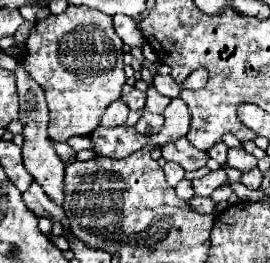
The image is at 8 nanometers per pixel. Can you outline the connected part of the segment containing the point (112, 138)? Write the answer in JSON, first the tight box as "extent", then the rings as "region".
{"extent":[91,126,147,158],"region":[[[99,126],[91,134],[91,144],[95,154],[111,156],[111,158],[125,158],[147,144],[147,138],[135,130],[135,126]]]}

